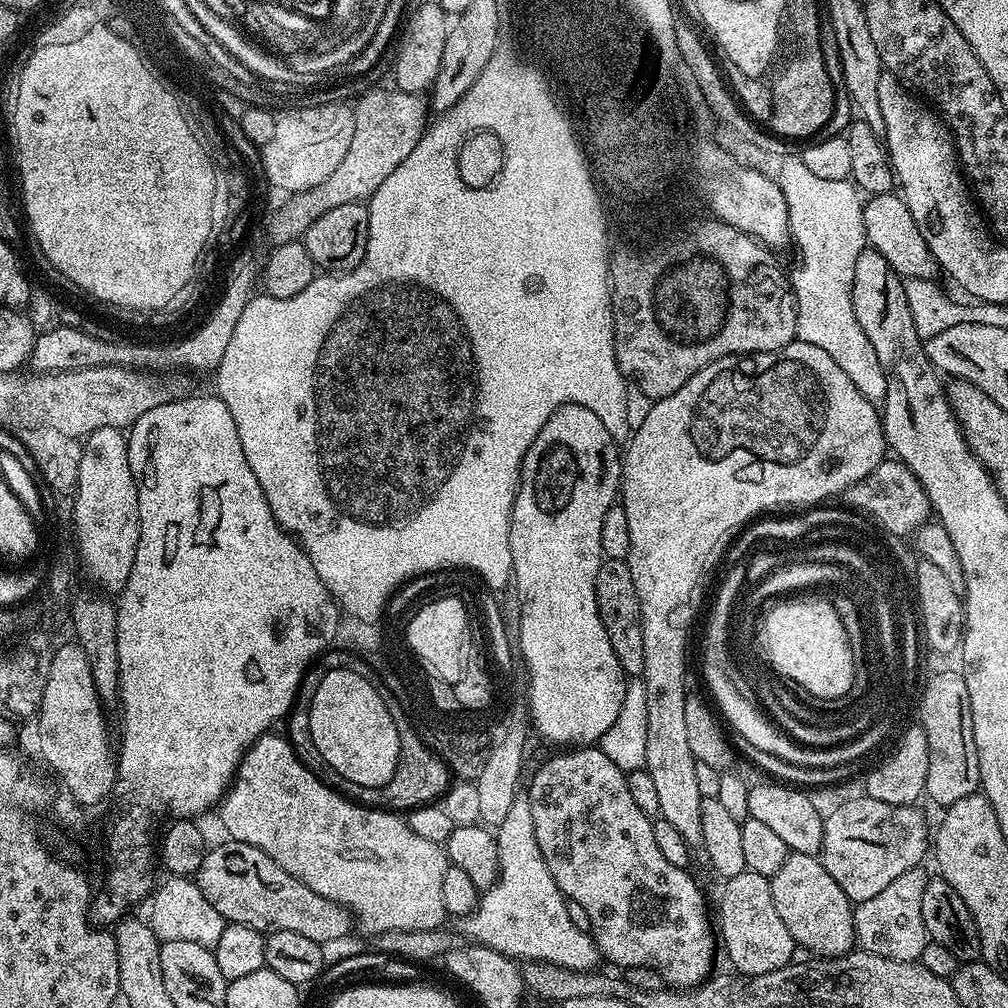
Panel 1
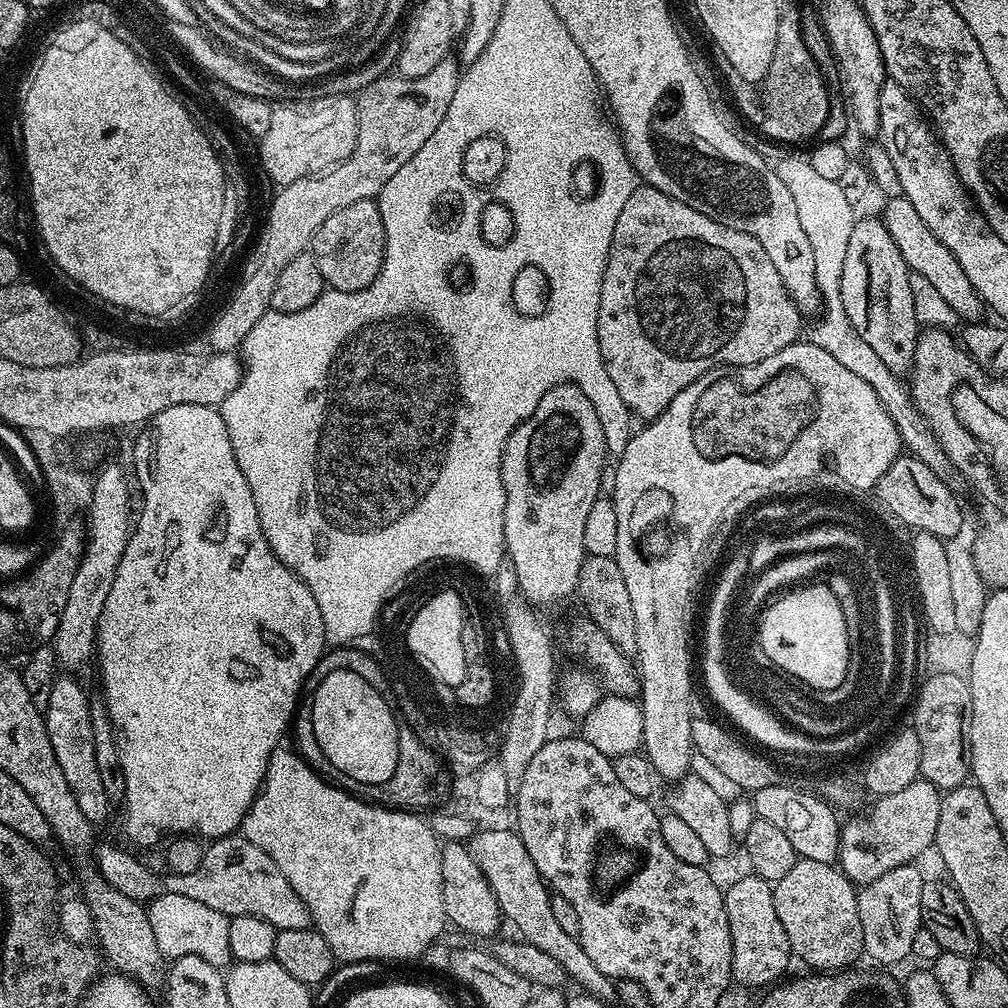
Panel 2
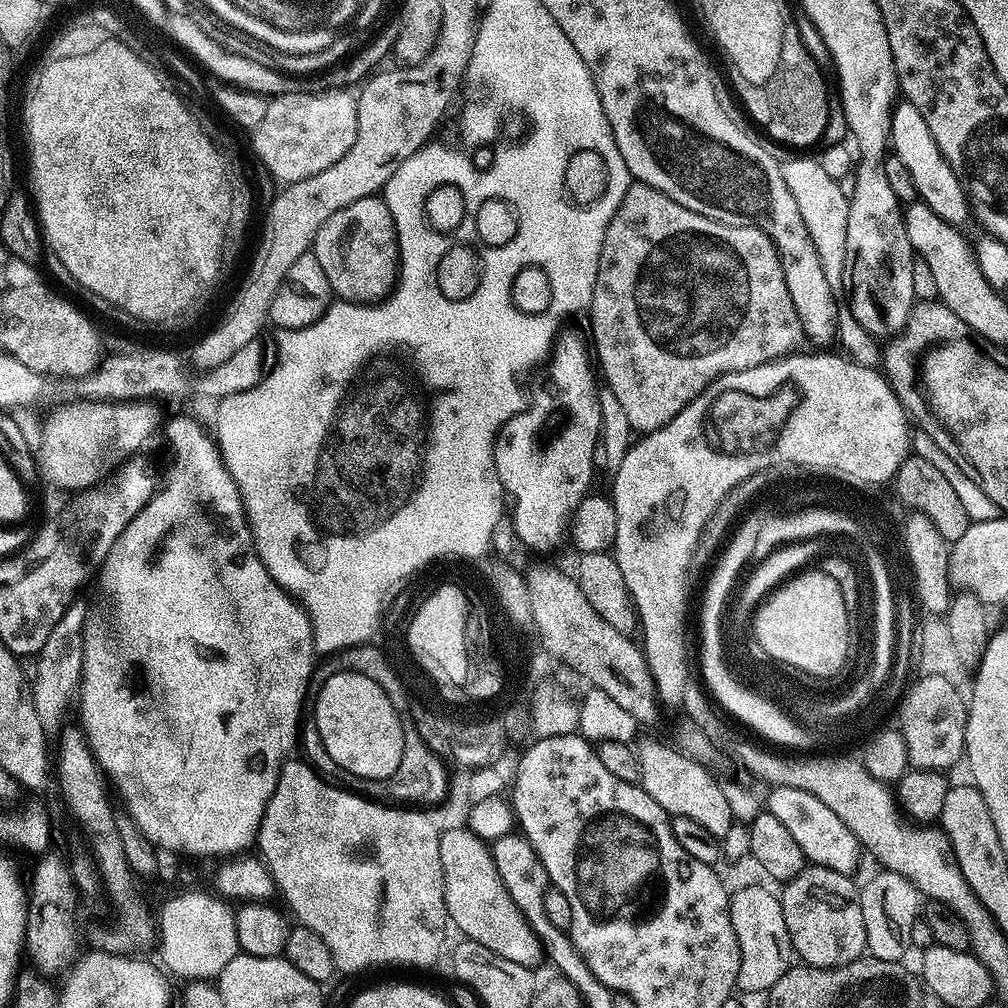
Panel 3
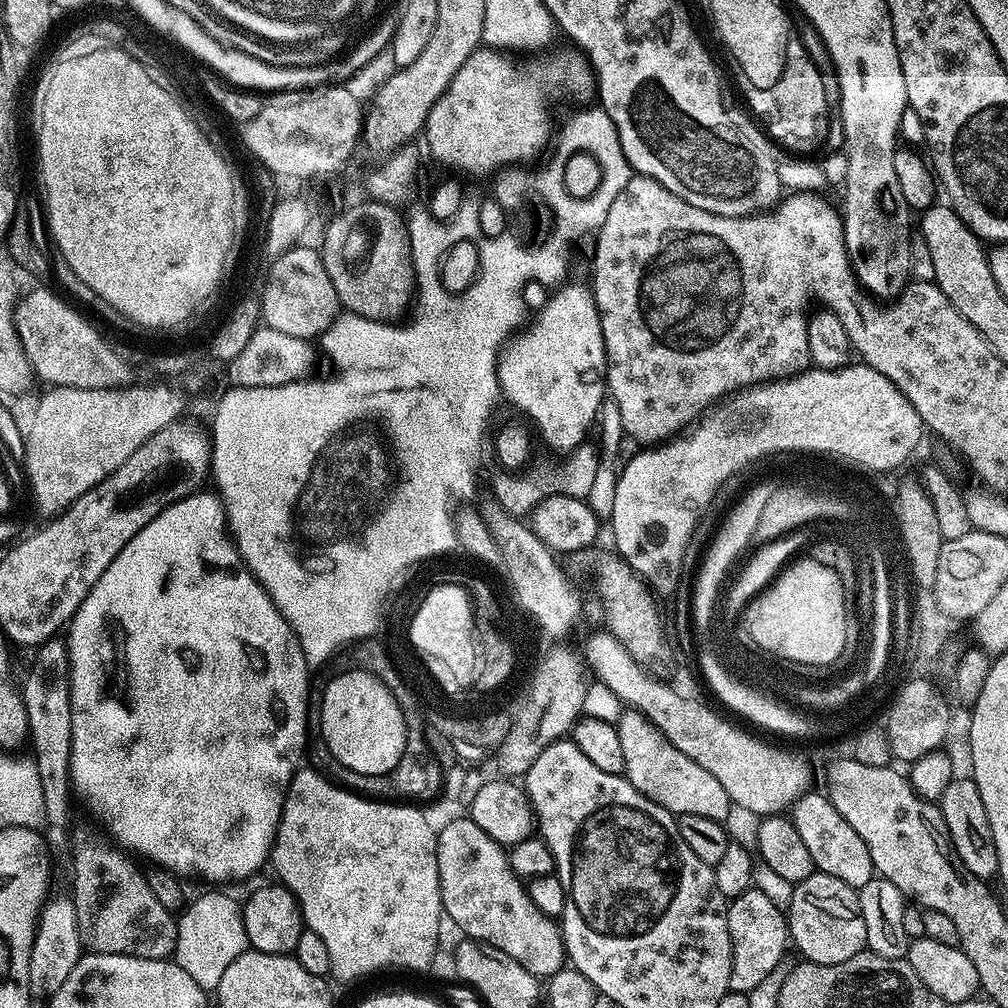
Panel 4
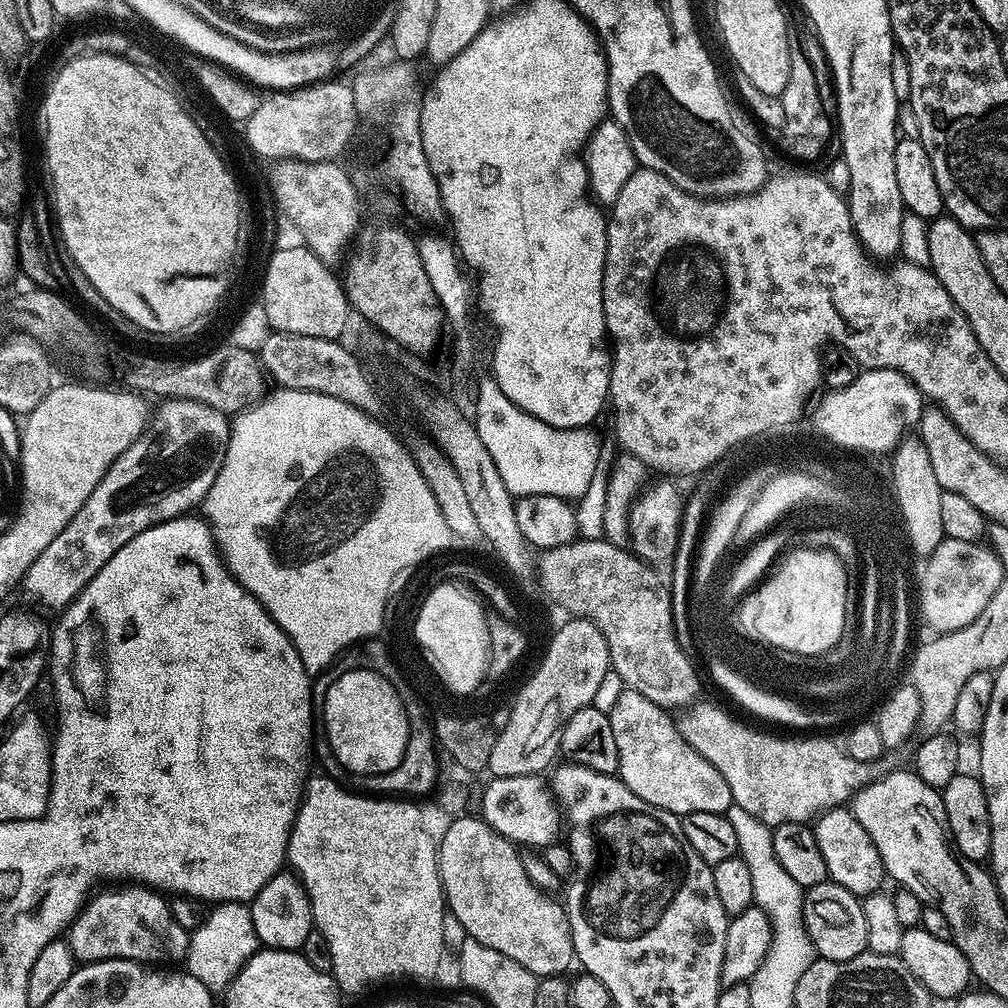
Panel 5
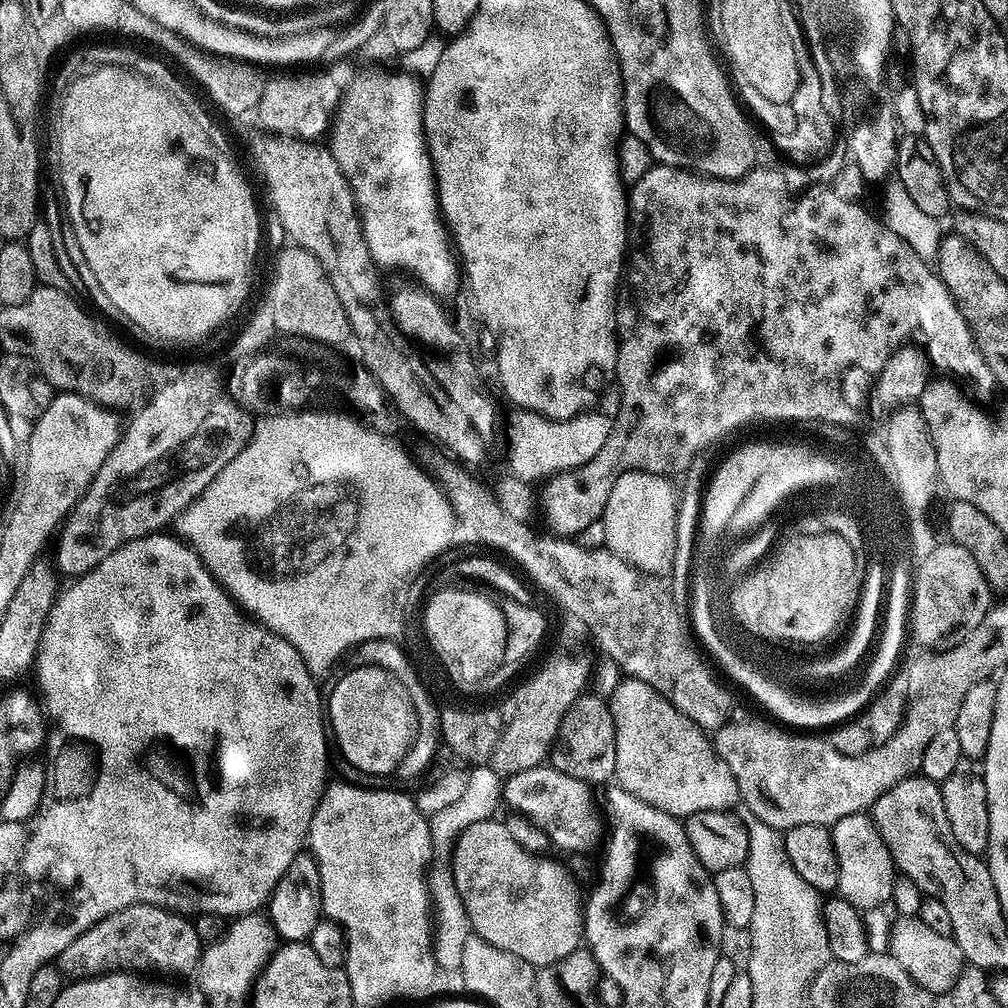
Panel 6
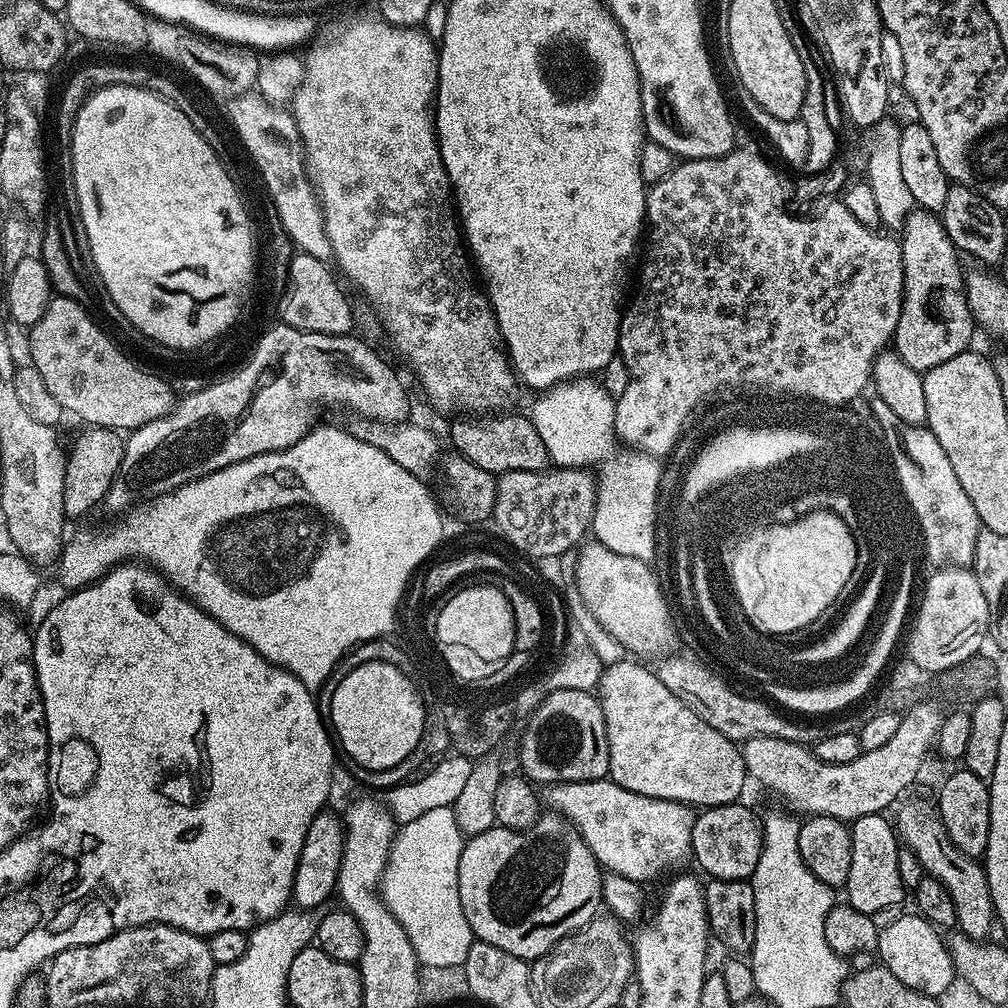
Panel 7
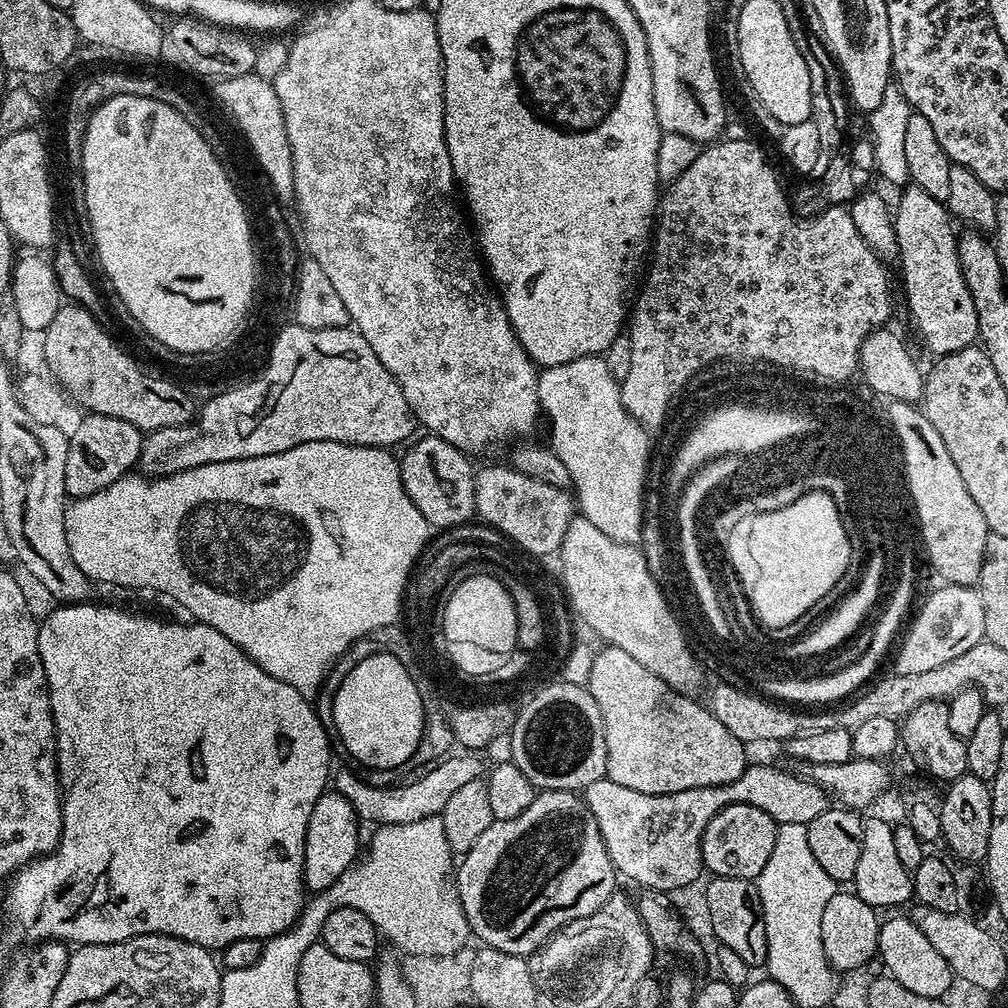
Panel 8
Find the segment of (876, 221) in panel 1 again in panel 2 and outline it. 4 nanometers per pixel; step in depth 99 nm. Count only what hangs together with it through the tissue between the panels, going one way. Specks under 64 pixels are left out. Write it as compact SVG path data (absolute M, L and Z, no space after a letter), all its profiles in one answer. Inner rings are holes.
M904 195L893 196L885 204L888 205L882 213L884 225L890 238L894 238L894 246L898 246L898 254L902 254L909 273L917 272L922 274L922 278L928 279L934 286L934 290L938 290L938 295L946 298L950 310L954 310L961 321L979 321L983 317L980 315L983 314L986 304L976 295L974 286L970 286L970 278L966 278L966 270L962 270L958 258L954 258L954 254L950 254L948 247L938 238L934 238L934 234L930 234L930 226L922 222L918 210L910 206L910 202Z

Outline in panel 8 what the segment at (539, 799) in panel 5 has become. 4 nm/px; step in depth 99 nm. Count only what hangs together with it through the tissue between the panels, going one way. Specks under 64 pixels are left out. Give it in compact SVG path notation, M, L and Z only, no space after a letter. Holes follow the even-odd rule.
M749 763L744 772L734 782L710 788L691 788L678 790L674 794L642 794L642 790L629 790L627 786L618 786L618 782L610 779L590 782L590 786L583 789L582 799L588 806L588 813L596 820L598 830L602 834L602 842L610 854L612 864L617 873L628 880L633 880L641 889L652 889L669 894L676 894L679 888L688 888L700 872L705 871L700 839L714 814L718 814L731 804L756 804L758 810L766 810L770 818L781 824L806 824L818 814L822 814L830 807L830 797L823 788L819 788L811 778L804 780L792 772L783 772L780 768L771 768L768 764Z

